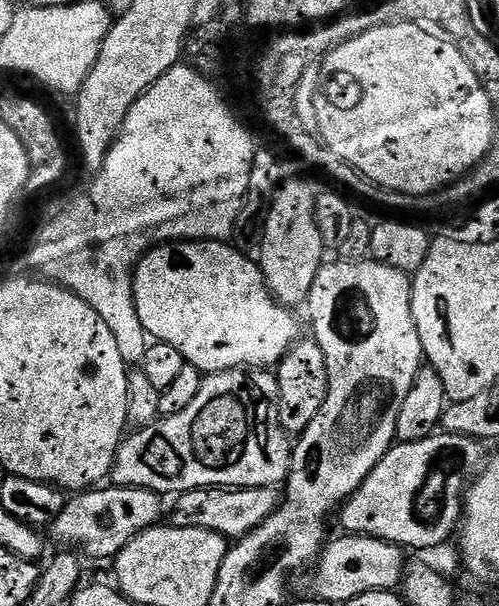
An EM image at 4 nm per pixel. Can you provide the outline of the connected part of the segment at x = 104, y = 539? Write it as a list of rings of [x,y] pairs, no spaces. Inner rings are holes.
[[[98,486],[83,491],[75,498],[67,499],[66,509],[49,525],[48,532],[66,550],[87,552],[98,560],[109,561],[132,542],[135,536],[148,528],[155,527],[162,516],[163,497],[147,488],[123,488],[121,486]]]

